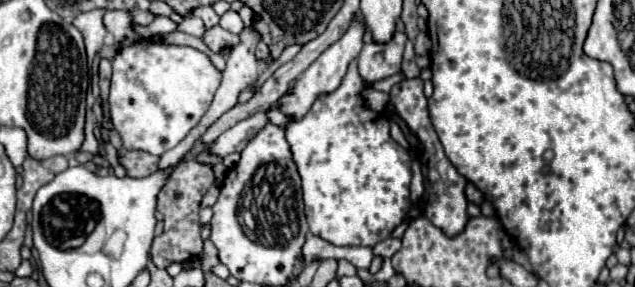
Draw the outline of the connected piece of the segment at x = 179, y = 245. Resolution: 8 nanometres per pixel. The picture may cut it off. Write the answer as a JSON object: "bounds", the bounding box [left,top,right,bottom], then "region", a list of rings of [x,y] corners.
{"bounds":[151,161,215,267],"region":[[[181,161],[173,173],[169,175],[167,183],[157,195],[157,211],[163,215],[165,229],[159,237],[153,239],[151,255],[157,267],[167,267],[171,263],[185,263],[193,261],[203,251],[203,239],[199,229],[199,203],[201,197],[207,193],[207,189],[213,185],[215,177],[211,171],[211,165],[203,165],[197,161]]]}

